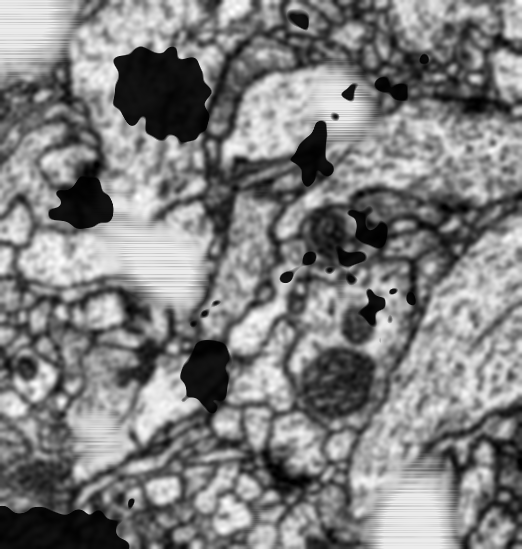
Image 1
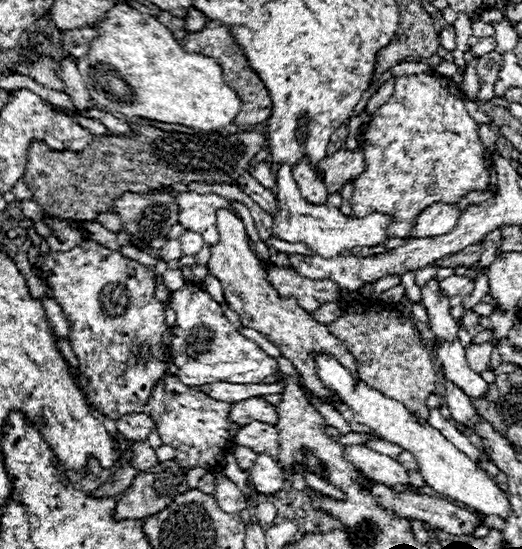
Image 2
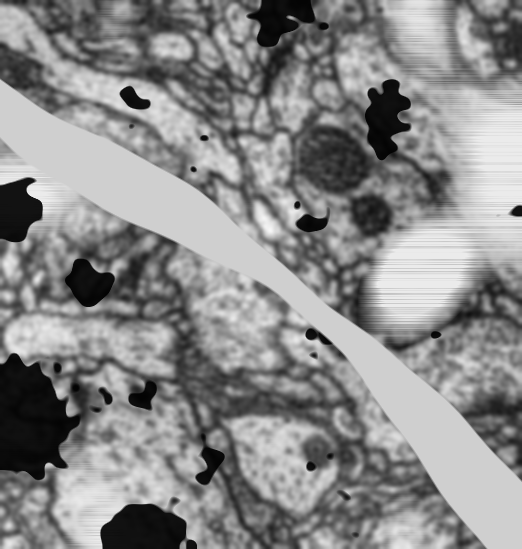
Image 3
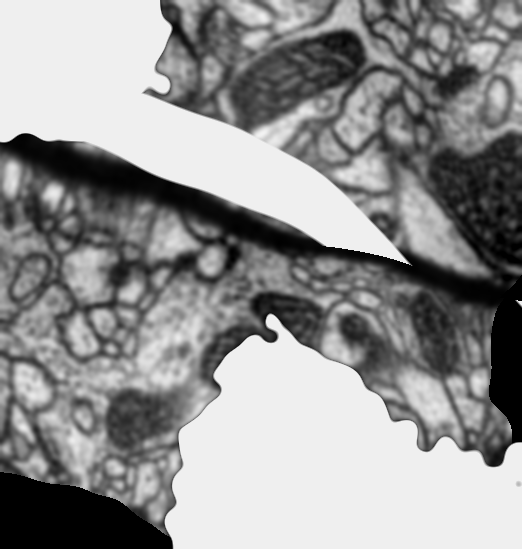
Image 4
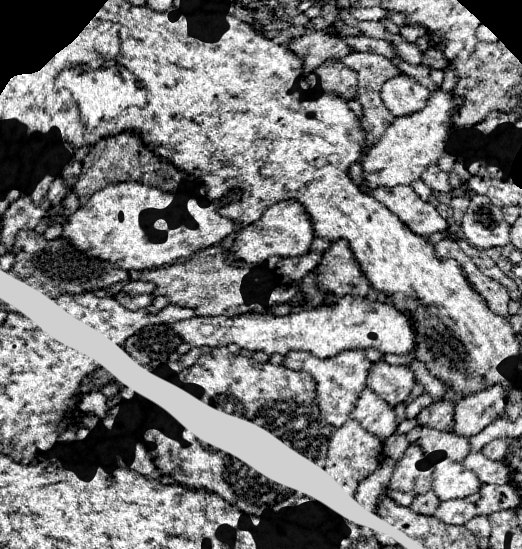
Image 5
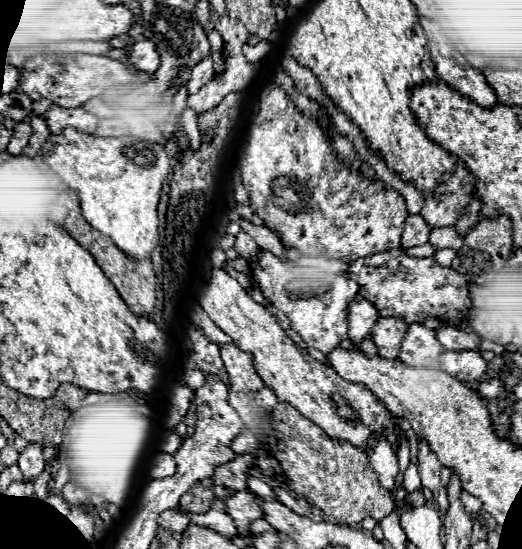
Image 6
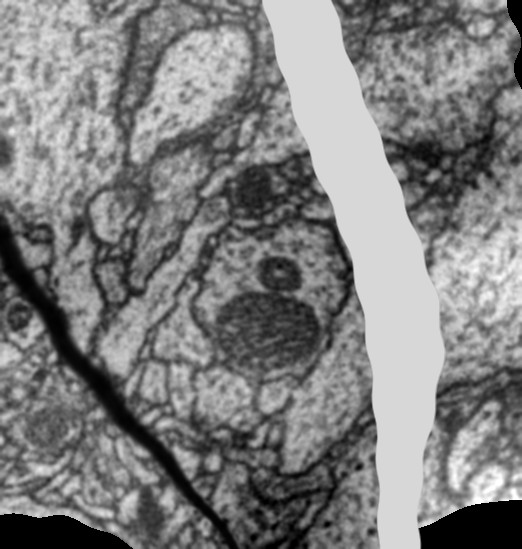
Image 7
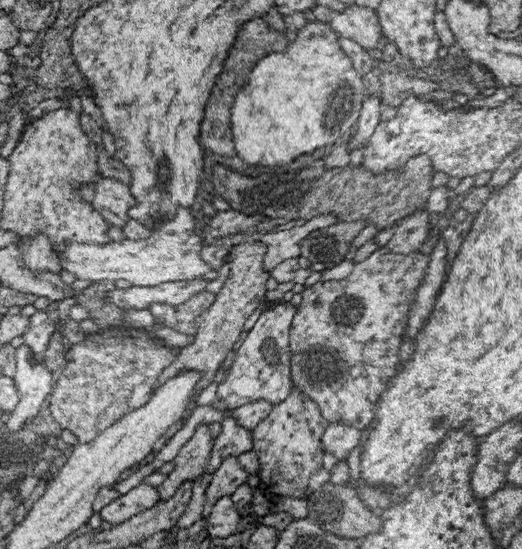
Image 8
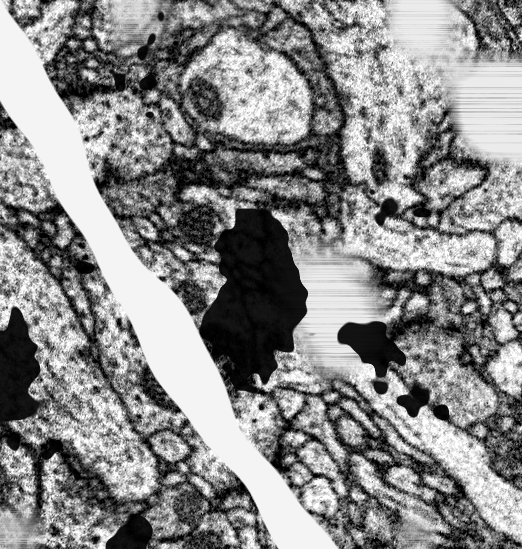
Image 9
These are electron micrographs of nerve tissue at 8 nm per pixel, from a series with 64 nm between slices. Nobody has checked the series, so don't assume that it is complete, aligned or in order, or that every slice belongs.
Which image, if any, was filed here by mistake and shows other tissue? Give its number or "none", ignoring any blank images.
4

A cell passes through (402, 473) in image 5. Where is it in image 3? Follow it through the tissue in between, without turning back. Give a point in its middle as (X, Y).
(251, 47)

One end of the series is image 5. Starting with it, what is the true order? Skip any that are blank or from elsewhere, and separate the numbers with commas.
5, 7, 1, 3, 9, 8, 2, 6

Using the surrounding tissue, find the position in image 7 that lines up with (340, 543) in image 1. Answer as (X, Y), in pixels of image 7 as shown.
(280, 496)

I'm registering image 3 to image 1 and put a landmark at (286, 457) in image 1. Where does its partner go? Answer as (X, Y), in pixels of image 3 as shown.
(281, 81)

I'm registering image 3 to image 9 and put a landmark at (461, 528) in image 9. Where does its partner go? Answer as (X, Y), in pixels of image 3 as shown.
(61, 5)

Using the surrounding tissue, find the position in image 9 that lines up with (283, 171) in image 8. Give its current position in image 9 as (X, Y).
(252, 142)

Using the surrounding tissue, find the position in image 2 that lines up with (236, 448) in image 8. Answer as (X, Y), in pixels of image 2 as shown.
(249, 416)

